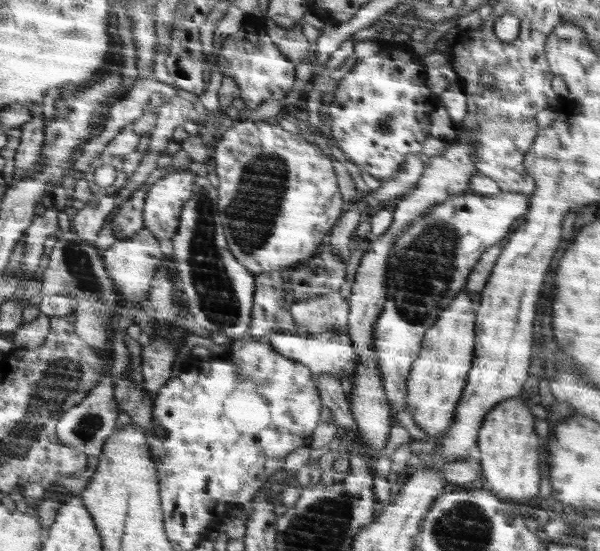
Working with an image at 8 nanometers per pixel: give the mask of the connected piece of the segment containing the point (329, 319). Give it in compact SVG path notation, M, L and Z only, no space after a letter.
M339 292L319 295L313 299L303 299L299 303L294 303L290 308L291 317L295 325L311 335L331 332L335 330L341 332L348 327L349 300L345 300Z

